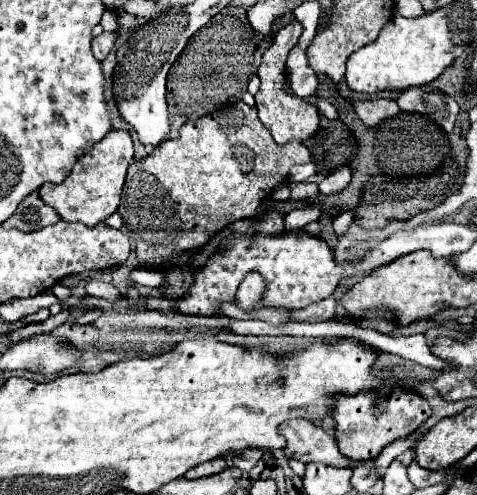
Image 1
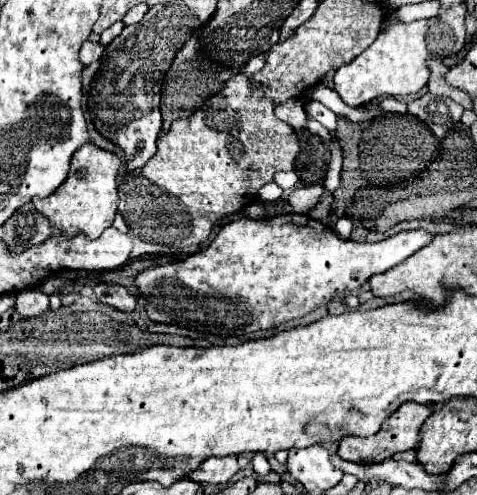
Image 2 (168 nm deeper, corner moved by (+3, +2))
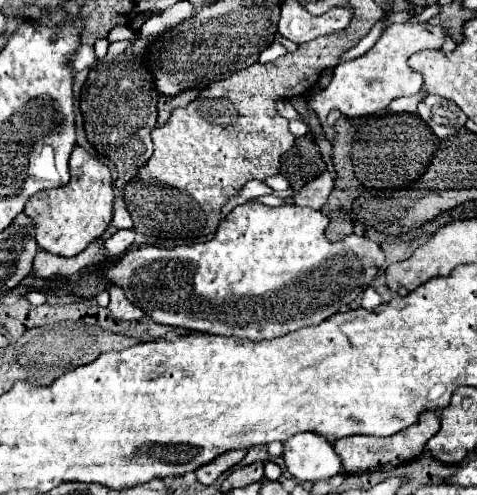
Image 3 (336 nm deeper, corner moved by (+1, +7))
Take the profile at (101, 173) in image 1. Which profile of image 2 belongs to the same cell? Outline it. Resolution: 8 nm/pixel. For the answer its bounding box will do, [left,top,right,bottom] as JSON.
[33,144,121,238]

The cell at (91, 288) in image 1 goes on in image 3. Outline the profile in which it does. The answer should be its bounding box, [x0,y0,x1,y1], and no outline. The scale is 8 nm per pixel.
[109,285,143,321]

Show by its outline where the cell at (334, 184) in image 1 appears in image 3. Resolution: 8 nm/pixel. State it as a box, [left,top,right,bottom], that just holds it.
[293,171,333,209]

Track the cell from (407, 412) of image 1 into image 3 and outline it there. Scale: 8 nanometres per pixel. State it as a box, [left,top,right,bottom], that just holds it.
[335,411,439,475]

